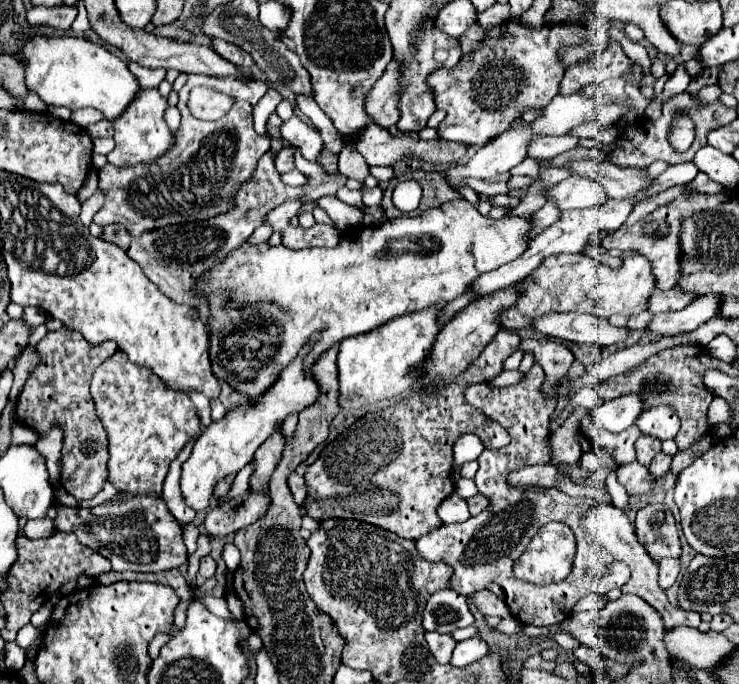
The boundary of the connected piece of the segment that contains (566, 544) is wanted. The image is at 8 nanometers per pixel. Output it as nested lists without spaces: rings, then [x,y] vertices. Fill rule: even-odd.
[[[547,526],[551,530],[539,530],[539,534],[531,540],[527,550],[515,560],[513,572],[515,578],[527,580],[533,584],[555,584],[569,576],[571,564],[575,558],[575,534],[573,530],[555,530],[555,526]]]

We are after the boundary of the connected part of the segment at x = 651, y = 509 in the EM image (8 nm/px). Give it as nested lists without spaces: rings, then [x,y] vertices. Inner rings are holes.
[[[649,504],[637,512],[635,534],[655,562],[681,556],[675,518],[671,510],[665,510],[661,504]]]

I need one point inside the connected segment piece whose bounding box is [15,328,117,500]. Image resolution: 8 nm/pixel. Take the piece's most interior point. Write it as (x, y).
(57, 393)

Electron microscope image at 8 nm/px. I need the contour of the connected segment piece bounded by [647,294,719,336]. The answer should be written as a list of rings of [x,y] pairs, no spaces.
[[[707,294],[707,296],[699,296],[693,304],[689,304],[683,310],[655,314],[655,318],[647,328],[661,336],[671,336],[679,332],[693,332],[701,324],[717,316],[719,316],[719,296]]]

